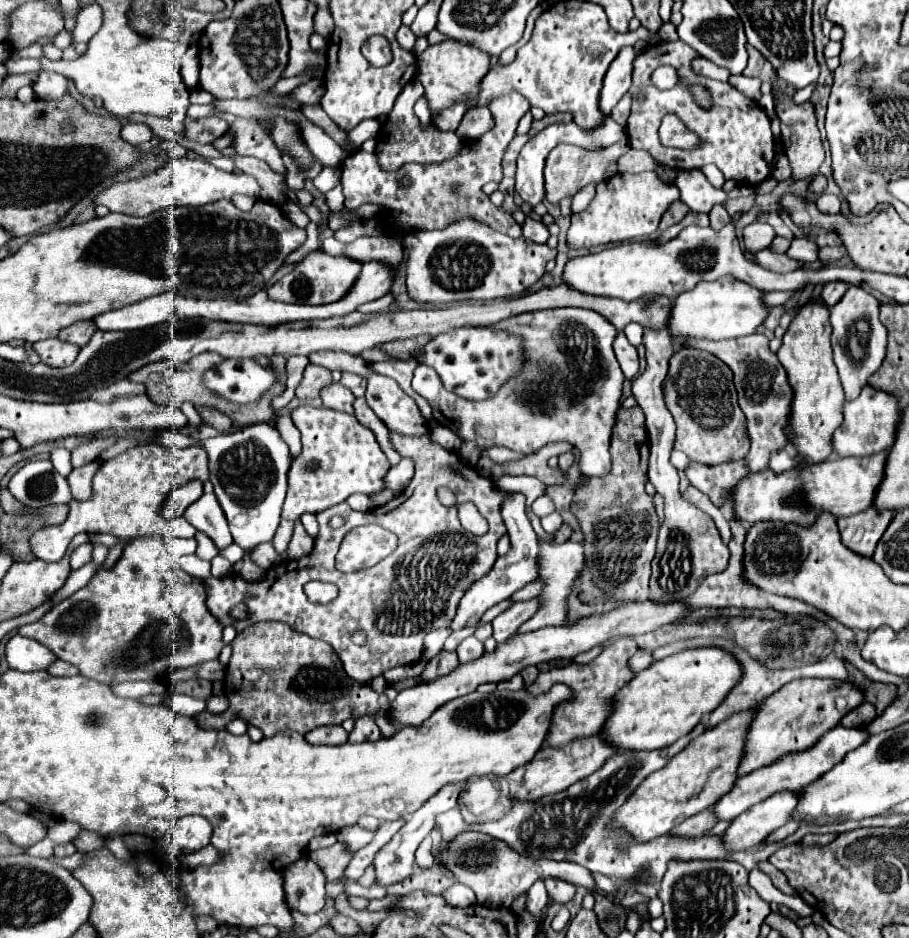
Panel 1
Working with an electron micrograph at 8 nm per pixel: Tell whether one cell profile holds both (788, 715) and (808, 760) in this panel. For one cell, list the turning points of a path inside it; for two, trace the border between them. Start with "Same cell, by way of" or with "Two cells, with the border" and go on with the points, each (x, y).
Two cells, with the border (768, 767), (785, 755), (792, 752), (807, 751), (808, 748), (814, 747), (817, 741), (823, 738), (823, 735), (826, 735), (832, 728), (837, 727)

